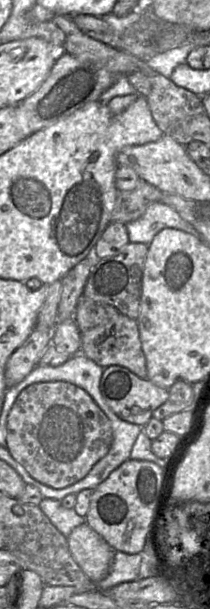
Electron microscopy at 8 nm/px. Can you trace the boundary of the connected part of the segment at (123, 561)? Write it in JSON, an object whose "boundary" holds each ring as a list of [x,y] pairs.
{"boundary":[[[115,551],[108,575],[97,584],[97,589],[107,591],[121,583],[139,578],[141,554],[127,554]]]}

